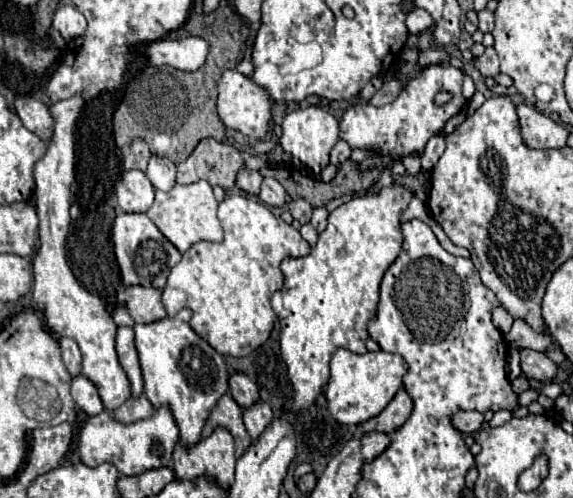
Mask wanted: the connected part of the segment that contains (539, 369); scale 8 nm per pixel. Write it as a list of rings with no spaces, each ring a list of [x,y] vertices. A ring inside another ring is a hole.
[[[523,349],[521,351],[521,371],[529,379],[535,379],[539,383],[549,383],[557,373],[557,365],[545,353]]]

